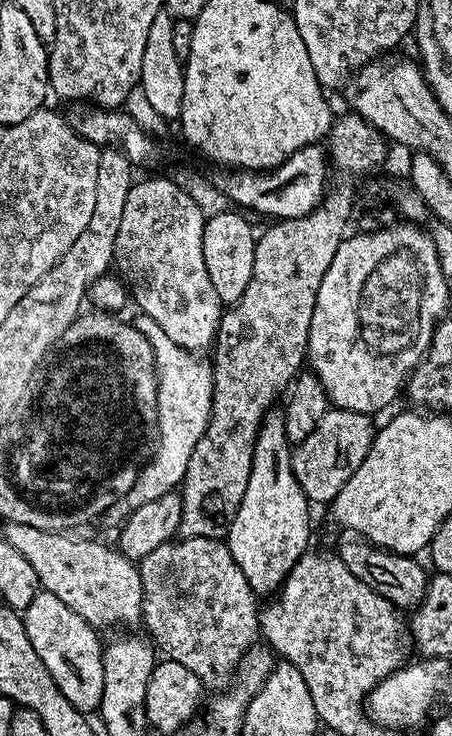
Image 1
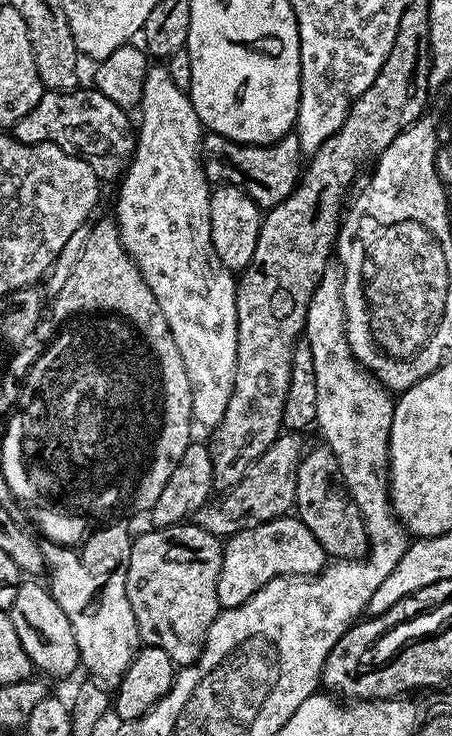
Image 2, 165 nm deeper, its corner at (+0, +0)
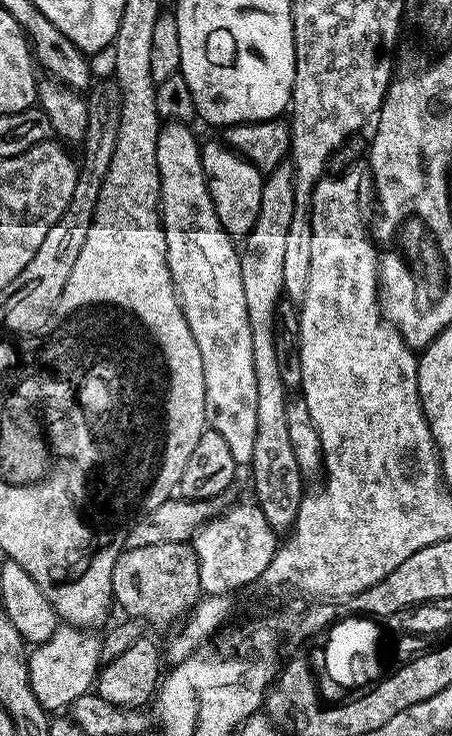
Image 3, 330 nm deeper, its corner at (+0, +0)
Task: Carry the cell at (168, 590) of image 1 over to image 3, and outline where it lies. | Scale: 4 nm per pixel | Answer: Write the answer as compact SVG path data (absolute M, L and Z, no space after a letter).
M166 542L165 544L159 544L158 546L138 546L137 548L125 547L120 553L118 562L114 562L114 570L112 571L112 599L121 608L121 613L127 614L129 617L137 620L143 620L145 625L152 626L157 624L158 627L164 628L167 624L172 624L183 621L187 617L188 613L192 611L196 606L197 600L201 599L202 593L200 590L200 575L198 574L198 558L196 557L196 551L192 549L191 543L185 542L179 544L178 542Z

